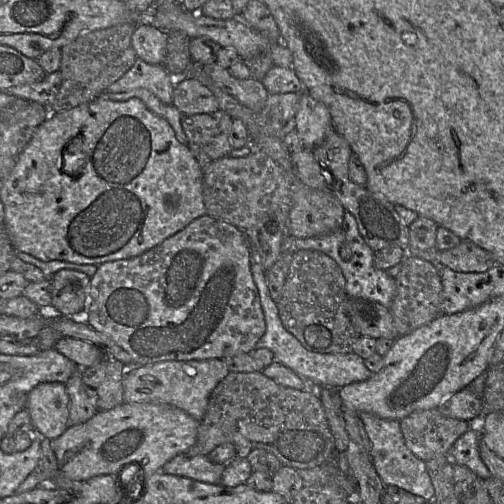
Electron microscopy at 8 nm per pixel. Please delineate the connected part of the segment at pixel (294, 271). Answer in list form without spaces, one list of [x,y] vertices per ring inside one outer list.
[[[315,250],[293,253],[277,308],[284,328],[307,350],[320,354],[352,353],[360,335],[348,315],[349,296],[345,287],[340,267],[328,255]]]

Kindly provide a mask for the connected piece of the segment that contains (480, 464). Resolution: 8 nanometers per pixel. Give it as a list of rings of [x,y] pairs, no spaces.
[[[480,426],[474,427],[460,436],[448,452],[453,463],[467,467],[476,477],[487,479],[492,477],[479,453],[479,443],[482,436]]]

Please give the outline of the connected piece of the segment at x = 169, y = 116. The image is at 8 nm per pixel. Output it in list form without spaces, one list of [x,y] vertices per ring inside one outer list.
[[[137,88],[127,92],[106,93],[103,92],[100,98],[126,101],[131,98],[139,98],[154,113],[165,118],[173,128],[177,140],[188,146],[188,139],[182,129],[181,116],[182,113],[174,106],[174,104],[164,104],[153,93],[144,88]]]

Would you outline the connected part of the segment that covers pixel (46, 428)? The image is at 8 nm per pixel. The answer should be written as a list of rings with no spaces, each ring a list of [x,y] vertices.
[[[46,382],[29,394],[28,409],[35,431],[41,438],[54,440],[69,427],[70,398],[64,383]]]

